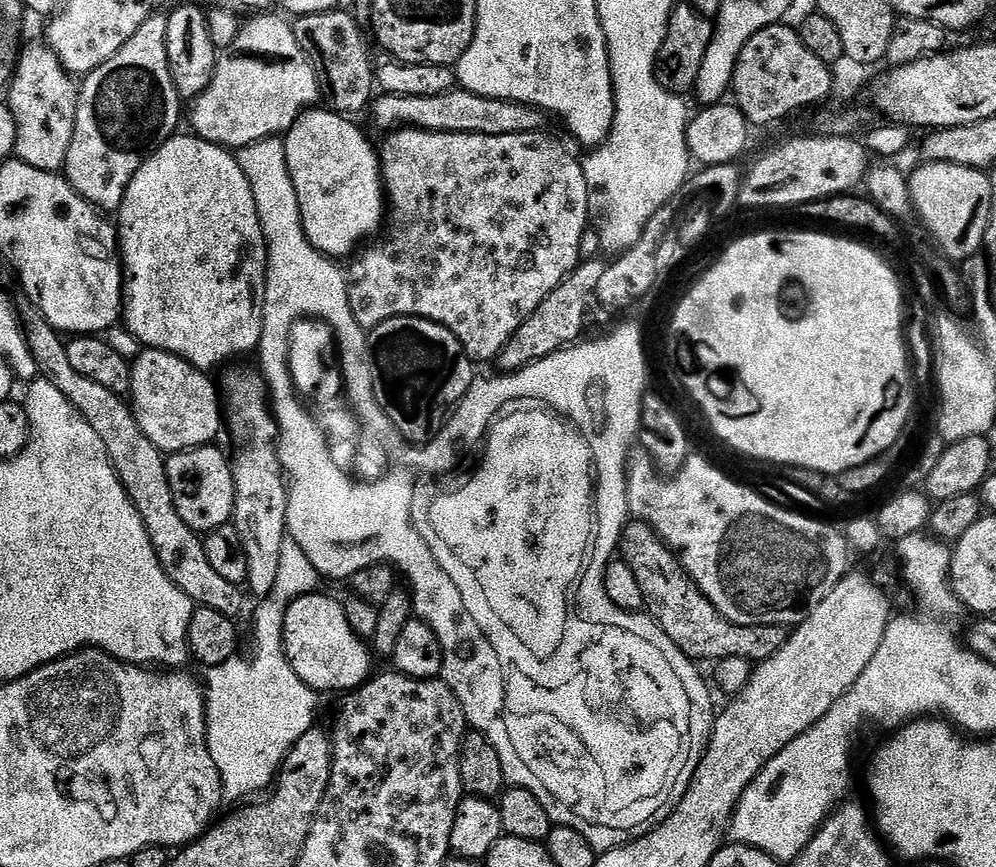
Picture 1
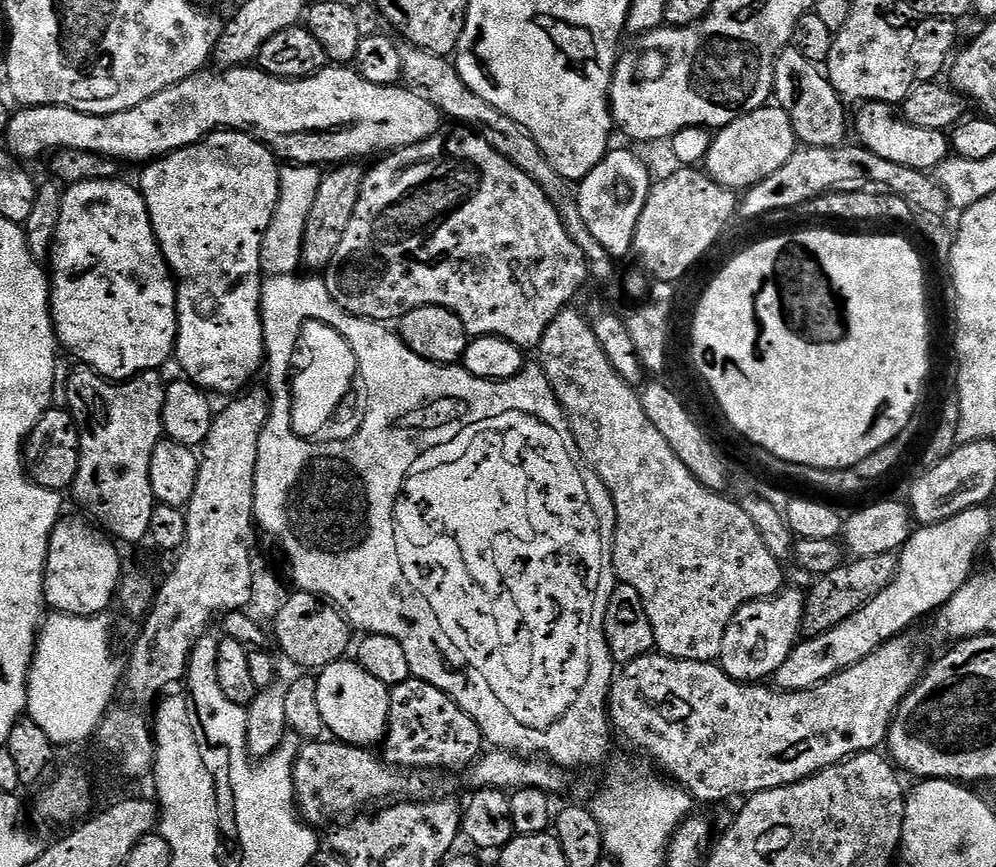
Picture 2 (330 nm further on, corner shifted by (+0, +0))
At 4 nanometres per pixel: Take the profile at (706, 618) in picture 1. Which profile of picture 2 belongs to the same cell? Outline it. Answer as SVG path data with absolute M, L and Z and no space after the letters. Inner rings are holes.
M887 552L877 556L849 559L846 566L838 568L832 573L821 575L815 581L817 584L812 589L807 589L804 617L800 627L801 633L808 638L820 636L824 632L834 630L834 626L846 622L846 618L850 618L850 614L862 610L862 606L866 606L866 602L870 602L870 598L882 594L882 590L886 590L886 586L890 586L899 565L897 553Z

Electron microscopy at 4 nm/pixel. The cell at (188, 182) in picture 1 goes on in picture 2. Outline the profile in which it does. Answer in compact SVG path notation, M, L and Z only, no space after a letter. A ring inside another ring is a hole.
M221 130L211 132L209 136L191 144L185 148L180 148L177 152L169 152L166 156L161 156L149 163L148 168L140 176L138 187L140 195L146 202L146 210L150 214L152 229L156 235L158 246L162 250L164 260L171 268L176 286L176 351L174 353L175 363L180 363L180 368L185 377L191 379L192 383L203 388L209 394L215 392L228 392L227 394L239 394L253 383L256 371L261 371L266 360L264 350L264 319L260 316L260 285L262 283L262 273L260 270L260 255L262 254L262 242L270 222L274 218L274 210L278 202L280 193L280 170L276 156L271 149L262 141L256 140L252 135L245 132L230 132Z

